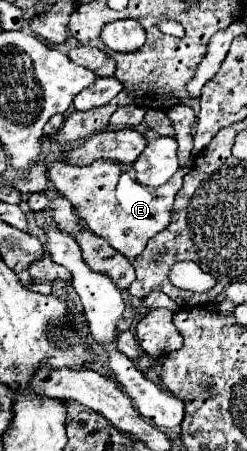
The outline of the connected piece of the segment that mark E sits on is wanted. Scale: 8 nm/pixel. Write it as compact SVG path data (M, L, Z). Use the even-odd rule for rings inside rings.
M61 160L51 166L49 178L55 190L69 202L73 202L75 212L87 222L89 230L105 238L117 252L121 252L129 262L133 262L135 256L145 250L149 238L167 228L173 200L181 190L183 178L189 170L191 164L179 168L167 184L151 188L135 180L135 168L131 164L97 160L93 162L93 166L71 166Z

